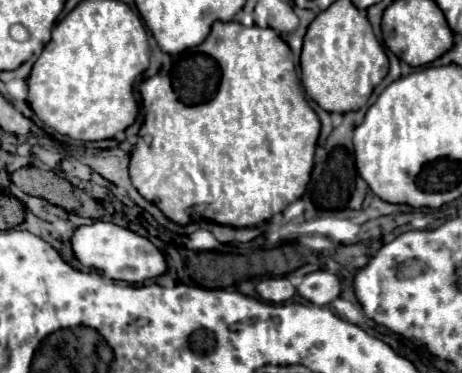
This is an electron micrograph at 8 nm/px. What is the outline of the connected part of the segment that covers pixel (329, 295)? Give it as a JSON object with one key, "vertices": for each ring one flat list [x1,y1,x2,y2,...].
{"vertices":[[312,272,304,276,302,284,298,286,298,294,310,300,316,306,326,306,336,300,342,292,342,280,332,272]]}

